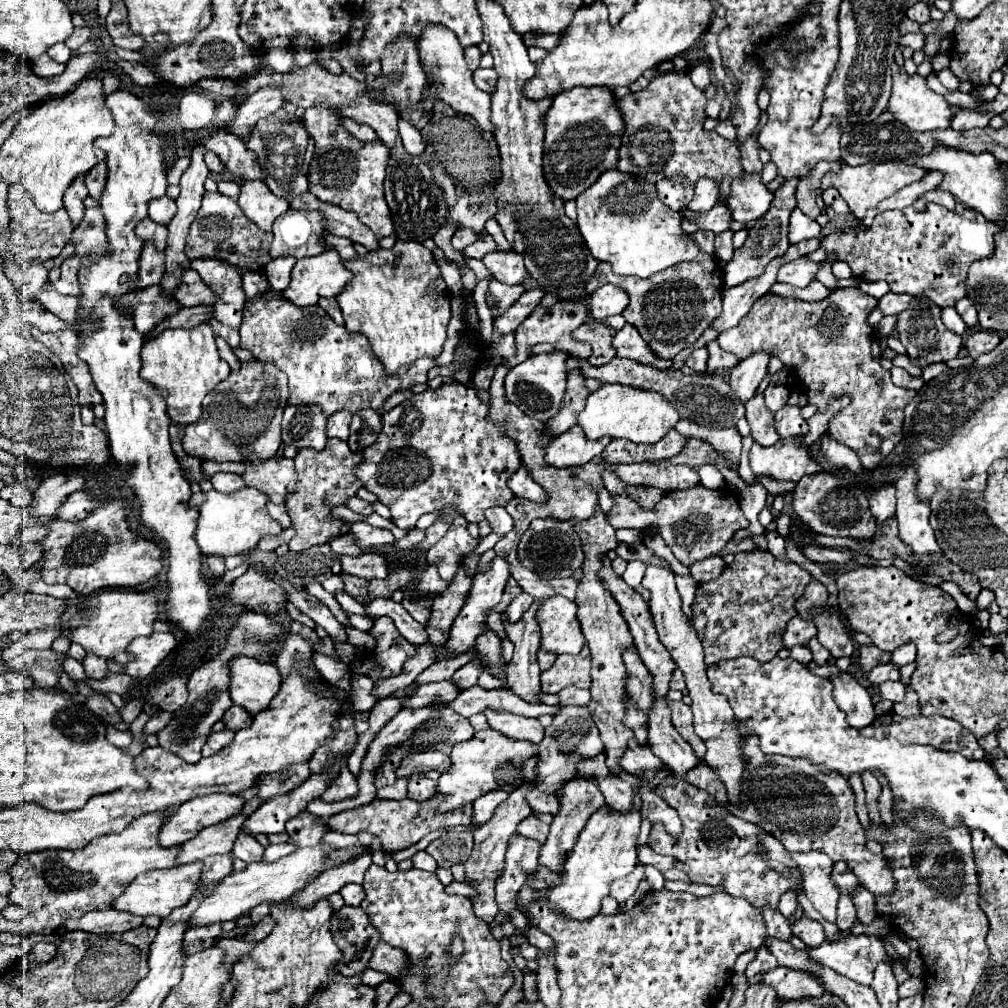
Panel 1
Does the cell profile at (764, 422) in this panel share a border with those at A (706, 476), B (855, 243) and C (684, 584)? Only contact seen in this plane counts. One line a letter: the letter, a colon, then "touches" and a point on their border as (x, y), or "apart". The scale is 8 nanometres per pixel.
A: apart
B: apart
C: apart

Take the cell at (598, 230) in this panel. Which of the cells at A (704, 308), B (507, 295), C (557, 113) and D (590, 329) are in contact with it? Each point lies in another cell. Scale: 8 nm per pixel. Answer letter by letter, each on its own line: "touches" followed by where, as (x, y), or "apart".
A: touches (661, 270)
B: apart
C: touches (595, 182)
D: apart

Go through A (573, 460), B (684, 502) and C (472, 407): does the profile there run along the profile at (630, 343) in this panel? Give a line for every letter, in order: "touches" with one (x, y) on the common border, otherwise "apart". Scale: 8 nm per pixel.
A: apart
B: apart
C: apart

